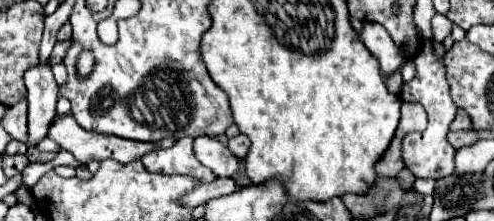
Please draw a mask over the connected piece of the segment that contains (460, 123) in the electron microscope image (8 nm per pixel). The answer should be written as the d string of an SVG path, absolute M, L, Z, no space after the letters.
M458 110L454 122L450 124L450 130L472 130L472 122L470 122L470 116L466 110Z

